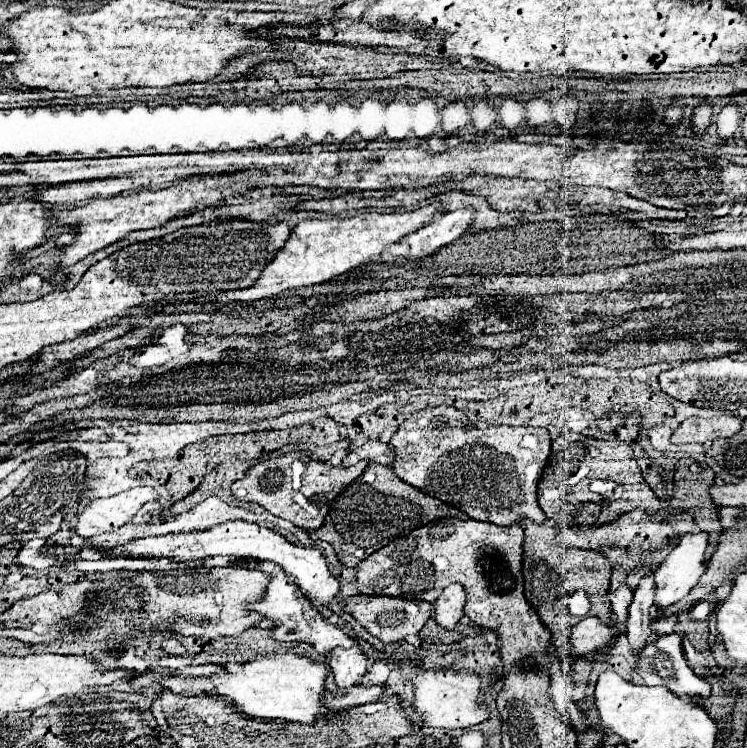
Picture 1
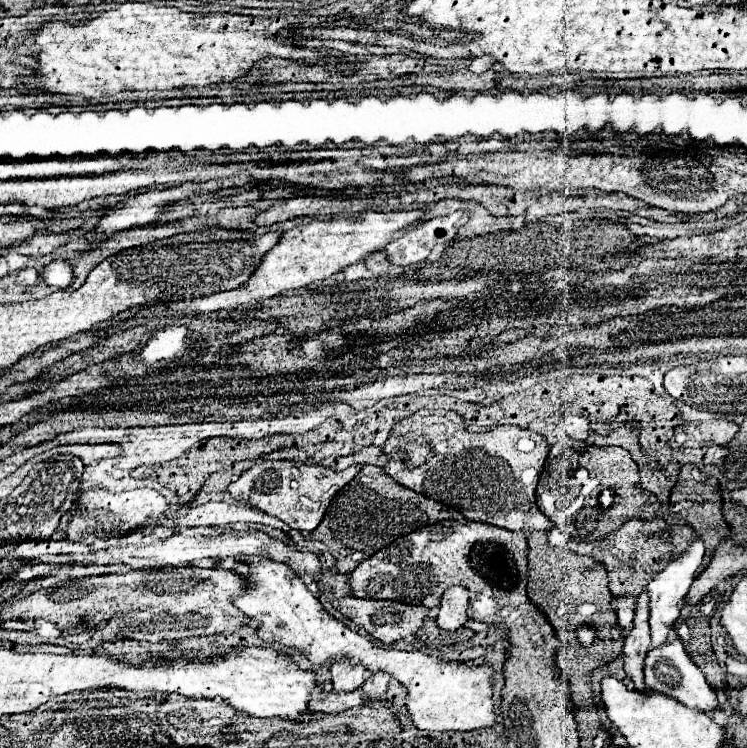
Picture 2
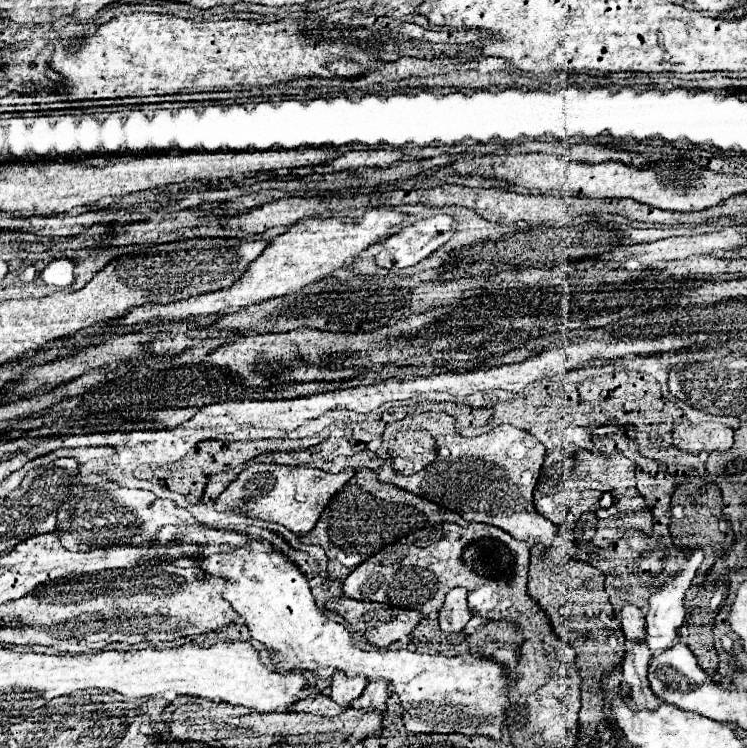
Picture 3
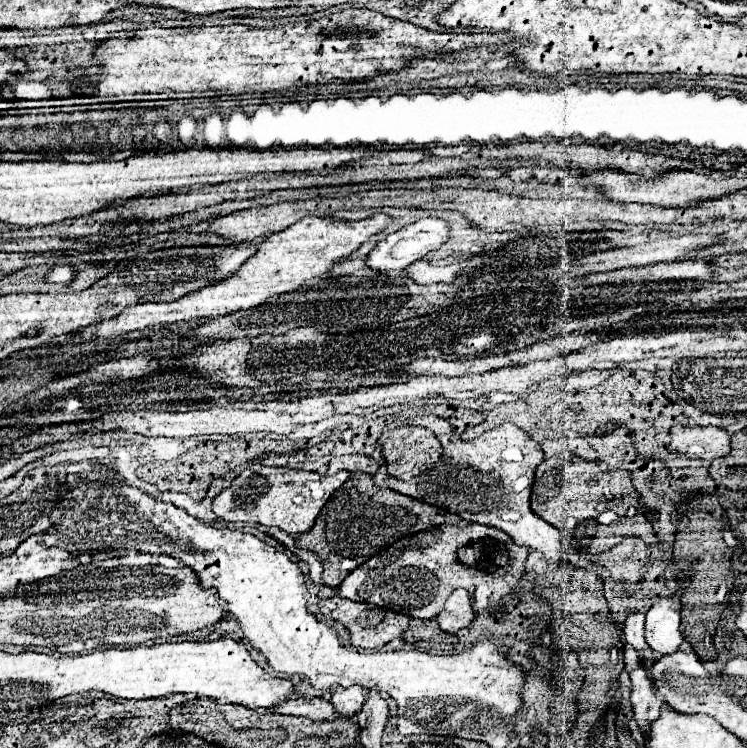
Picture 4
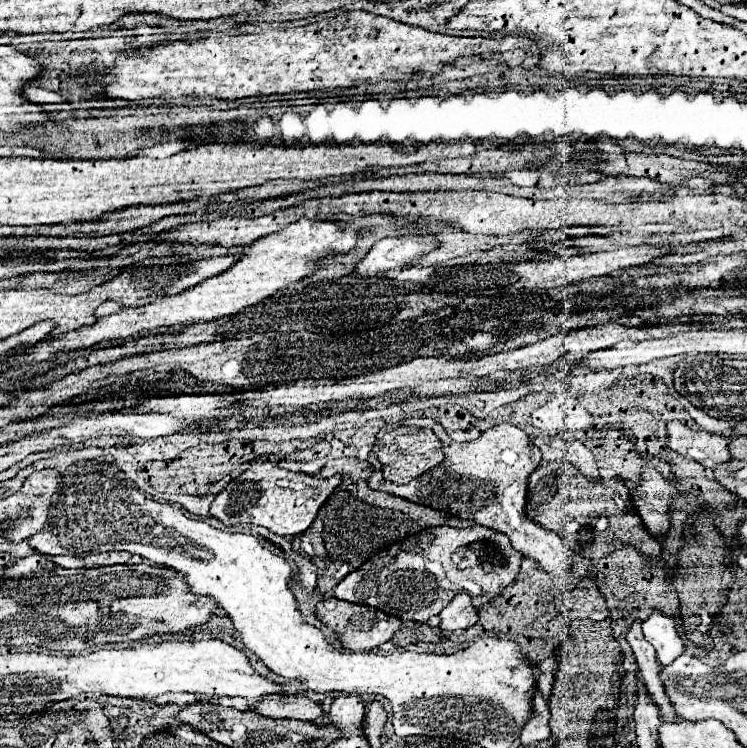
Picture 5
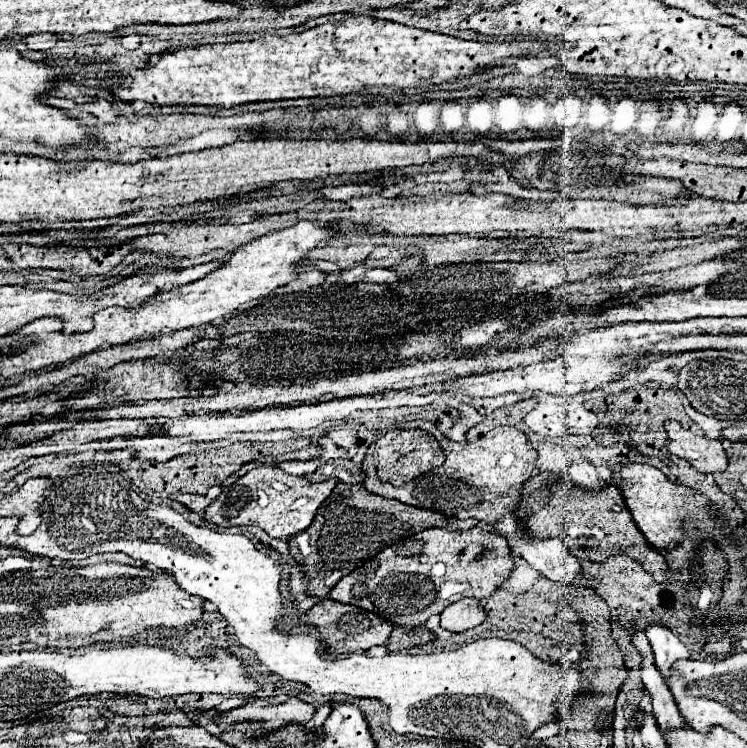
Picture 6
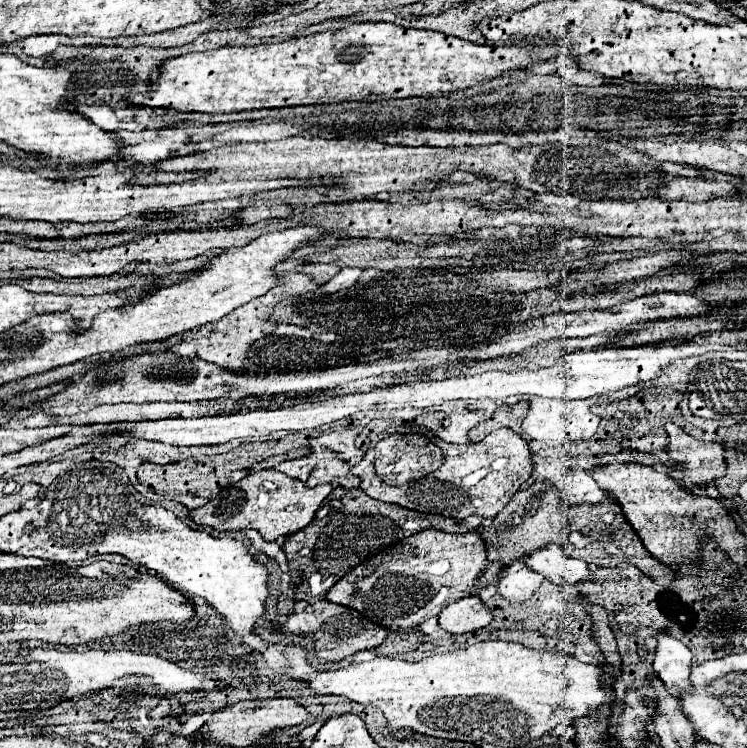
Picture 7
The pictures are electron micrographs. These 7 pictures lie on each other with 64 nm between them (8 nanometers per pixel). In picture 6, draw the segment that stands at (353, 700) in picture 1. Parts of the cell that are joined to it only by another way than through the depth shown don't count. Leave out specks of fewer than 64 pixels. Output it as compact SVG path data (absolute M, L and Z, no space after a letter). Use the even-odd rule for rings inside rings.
M296 696L256 698L218 716L218 726L228 728L238 722L260 722L266 732L274 732L286 724L306 724L314 716L314 706Z

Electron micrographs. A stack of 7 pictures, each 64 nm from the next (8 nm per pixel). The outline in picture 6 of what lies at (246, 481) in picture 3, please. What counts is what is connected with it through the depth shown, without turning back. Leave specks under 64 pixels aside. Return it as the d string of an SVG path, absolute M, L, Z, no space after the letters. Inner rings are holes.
M258 466L238 478L232 486L222 488L222 494L204 510L204 520L214 526L258 526L270 538L290 538L306 530L320 504L334 490L336 480L310 484L302 476L290 476L278 466Z

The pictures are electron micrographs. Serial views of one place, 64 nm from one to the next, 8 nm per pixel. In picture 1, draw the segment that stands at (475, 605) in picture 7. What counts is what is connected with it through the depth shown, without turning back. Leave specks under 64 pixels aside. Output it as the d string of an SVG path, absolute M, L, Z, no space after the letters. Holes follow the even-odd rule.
M450 584L436 600L436 622L446 630L454 630L454 626L464 616L462 612L464 604L466 604L464 588L460 584Z

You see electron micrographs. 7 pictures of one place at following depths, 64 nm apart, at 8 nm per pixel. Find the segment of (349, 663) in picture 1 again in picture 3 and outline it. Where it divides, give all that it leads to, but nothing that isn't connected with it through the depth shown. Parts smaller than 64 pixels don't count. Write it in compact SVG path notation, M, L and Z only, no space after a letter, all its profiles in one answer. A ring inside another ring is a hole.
M336 672L334 674L334 680L332 680L332 694L330 698L334 702L338 702L340 706L352 706L364 692L368 680L364 680L362 676L356 676L356 678L350 678L344 676L342 672Z

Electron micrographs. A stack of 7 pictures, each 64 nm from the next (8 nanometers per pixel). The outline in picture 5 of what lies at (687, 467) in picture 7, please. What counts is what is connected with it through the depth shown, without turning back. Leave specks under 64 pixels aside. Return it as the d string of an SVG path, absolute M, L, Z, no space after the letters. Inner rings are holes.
M680 422L670 424L670 450L678 452L680 456L694 460L706 468L716 468L730 460L728 442L724 436L712 436L704 430L690 430Z

